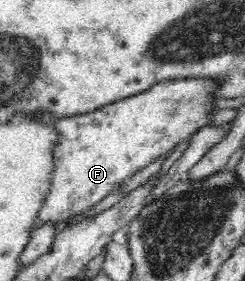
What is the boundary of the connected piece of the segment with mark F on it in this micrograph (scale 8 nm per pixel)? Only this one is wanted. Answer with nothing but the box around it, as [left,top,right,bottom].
[31,79,218,230]

